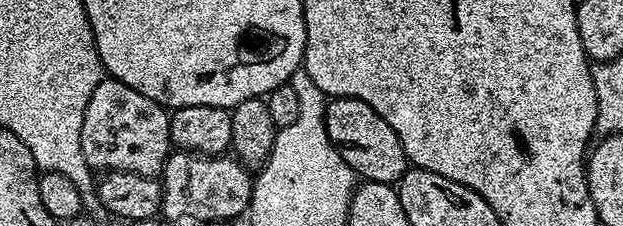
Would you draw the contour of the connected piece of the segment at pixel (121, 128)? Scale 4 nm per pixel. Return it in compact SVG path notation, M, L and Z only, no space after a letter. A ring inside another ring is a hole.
M105 76L94 87L90 103L86 103L86 119L82 119L82 155L94 171L137 173L159 178L168 161L172 136L168 130L169 110L146 99L142 91L126 87L126 83Z

